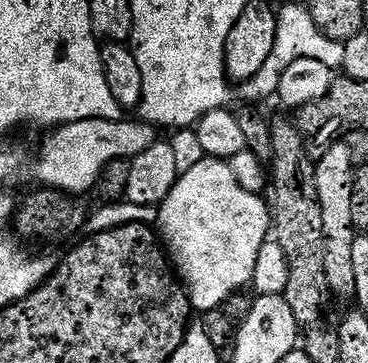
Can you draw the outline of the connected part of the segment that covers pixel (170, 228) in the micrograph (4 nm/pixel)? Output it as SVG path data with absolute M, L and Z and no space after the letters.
M210 157L200 158L200 163L195 163L187 172L185 170L178 176L176 183L172 187L172 191L165 197L163 203L157 207L159 212L159 227L157 226L157 235L161 240L162 246L165 248L166 254L169 256L170 262L173 264L174 270L177 272L178 278L181 280L191 306L196 312L206 313L209 311L220 310L224 306L223 302L230 297L234 291L239 291L243 286L250 284L254 277L254 267L257 265L258 254L264 243L268 242L269 232L272 230L272 217L266 202L260 196L253 193L245 193L245 189L241 189L241 185L237 185L237 179L233 177L230 166L224 160L213 159Z

